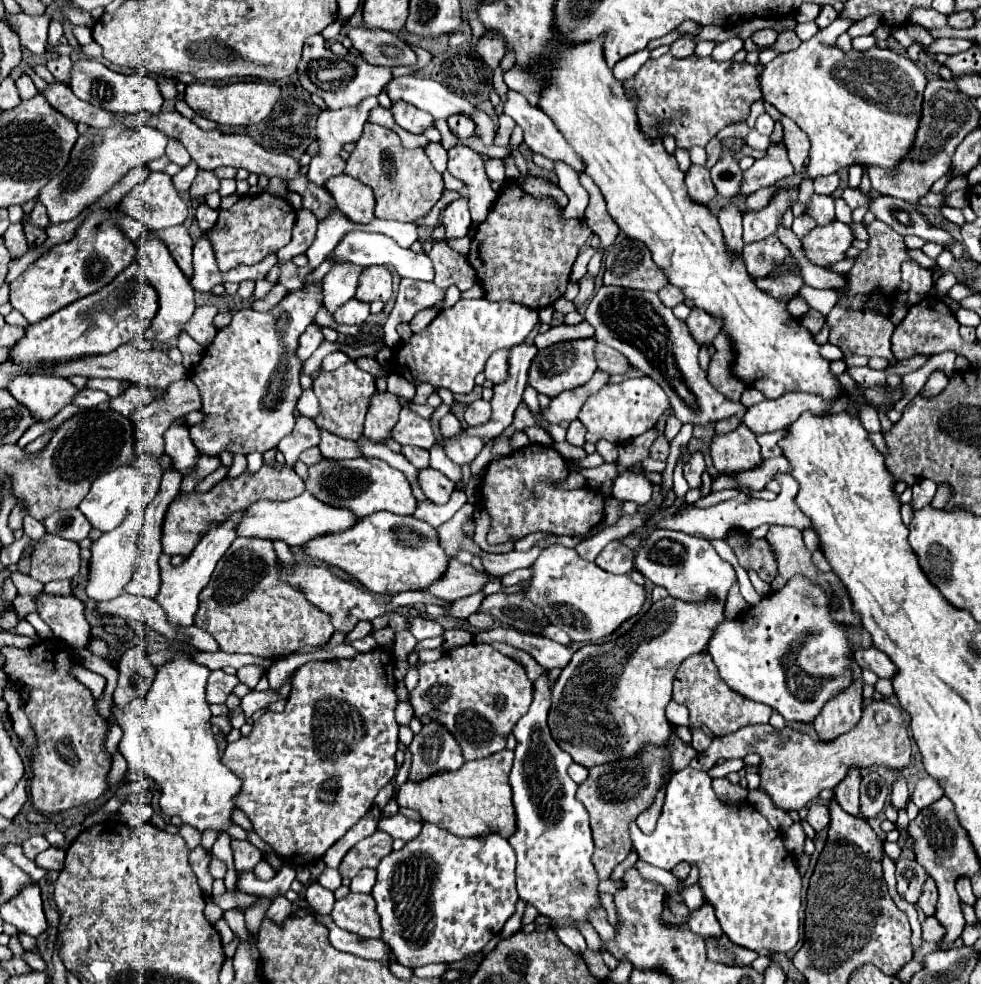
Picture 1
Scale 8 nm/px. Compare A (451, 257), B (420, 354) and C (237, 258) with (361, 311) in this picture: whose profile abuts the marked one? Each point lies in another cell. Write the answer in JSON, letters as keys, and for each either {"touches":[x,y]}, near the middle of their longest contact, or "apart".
{"A":"apart","B":"apart","C":"apart"}

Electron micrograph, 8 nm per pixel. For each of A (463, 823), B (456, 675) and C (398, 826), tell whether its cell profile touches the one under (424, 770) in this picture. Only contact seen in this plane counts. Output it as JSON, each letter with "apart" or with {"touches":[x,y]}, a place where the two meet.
{"A":{"touches":[437,772]},"B":{"touches":[451,736]},"C":"apart"}

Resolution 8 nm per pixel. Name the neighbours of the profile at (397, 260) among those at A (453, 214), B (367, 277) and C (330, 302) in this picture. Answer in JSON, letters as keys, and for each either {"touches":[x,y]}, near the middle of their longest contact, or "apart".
{"A":"apart","B":{"touches":[380,265]},"C":{"touches":[341,261]}}

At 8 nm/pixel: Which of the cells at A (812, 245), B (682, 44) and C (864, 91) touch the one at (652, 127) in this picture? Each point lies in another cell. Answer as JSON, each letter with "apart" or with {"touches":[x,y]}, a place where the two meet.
{"A":"apart","B":{"touches":[679,57]},"C":{"touches":[760,83]}}

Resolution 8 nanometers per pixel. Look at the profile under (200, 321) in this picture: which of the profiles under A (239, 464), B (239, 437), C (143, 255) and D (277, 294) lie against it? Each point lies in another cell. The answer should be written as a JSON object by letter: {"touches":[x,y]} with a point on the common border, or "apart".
{"A":"apart","B":{"touches":[213,339]},"C":{"touches":[188,320]},"D":"apart"}

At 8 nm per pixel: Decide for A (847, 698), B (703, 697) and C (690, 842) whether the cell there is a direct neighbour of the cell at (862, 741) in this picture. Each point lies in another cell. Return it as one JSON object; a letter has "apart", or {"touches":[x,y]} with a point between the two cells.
{"A":{"touches":[846,732]},"B":{"touches":[740,728]},"C":{"touches":[697,768]}}

